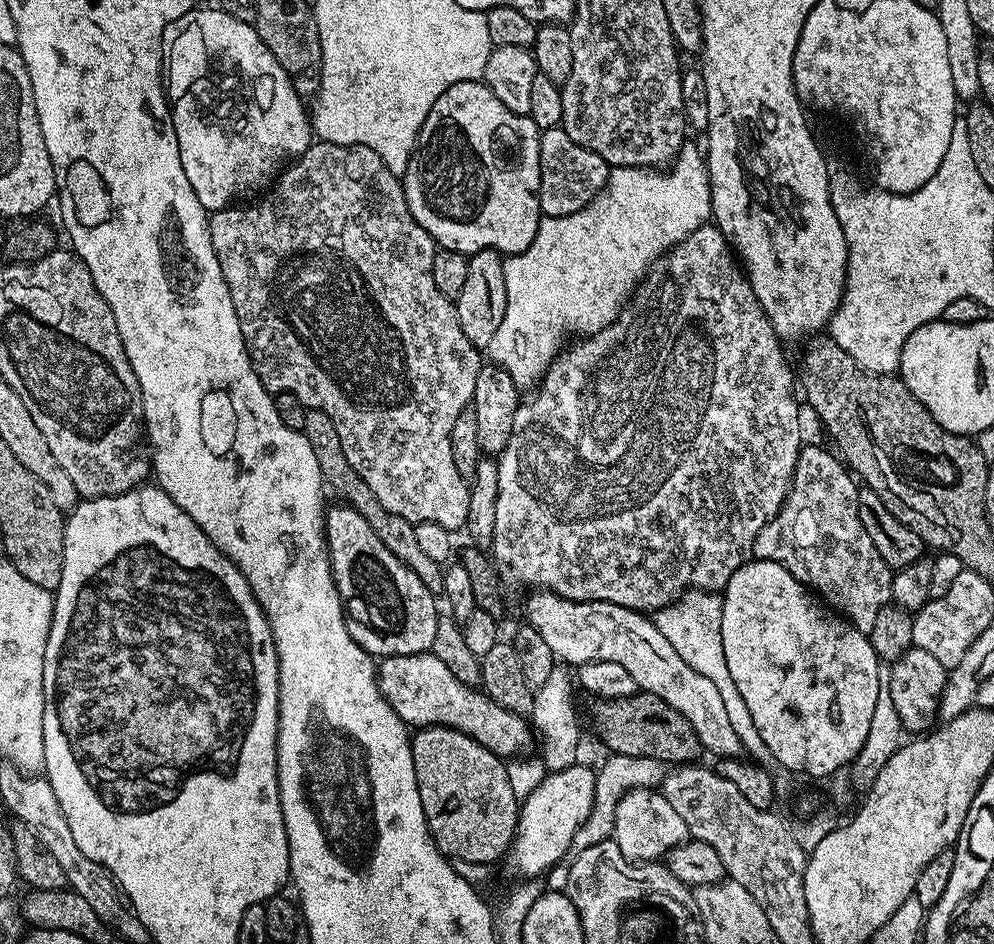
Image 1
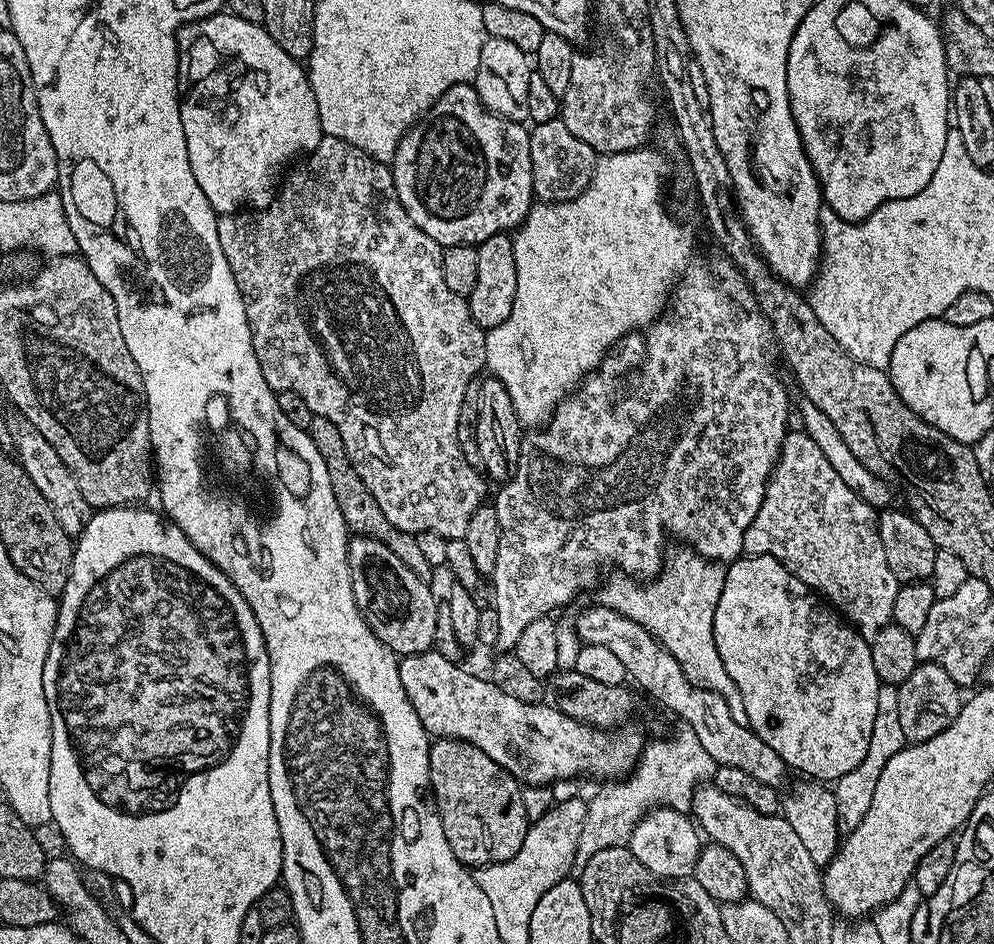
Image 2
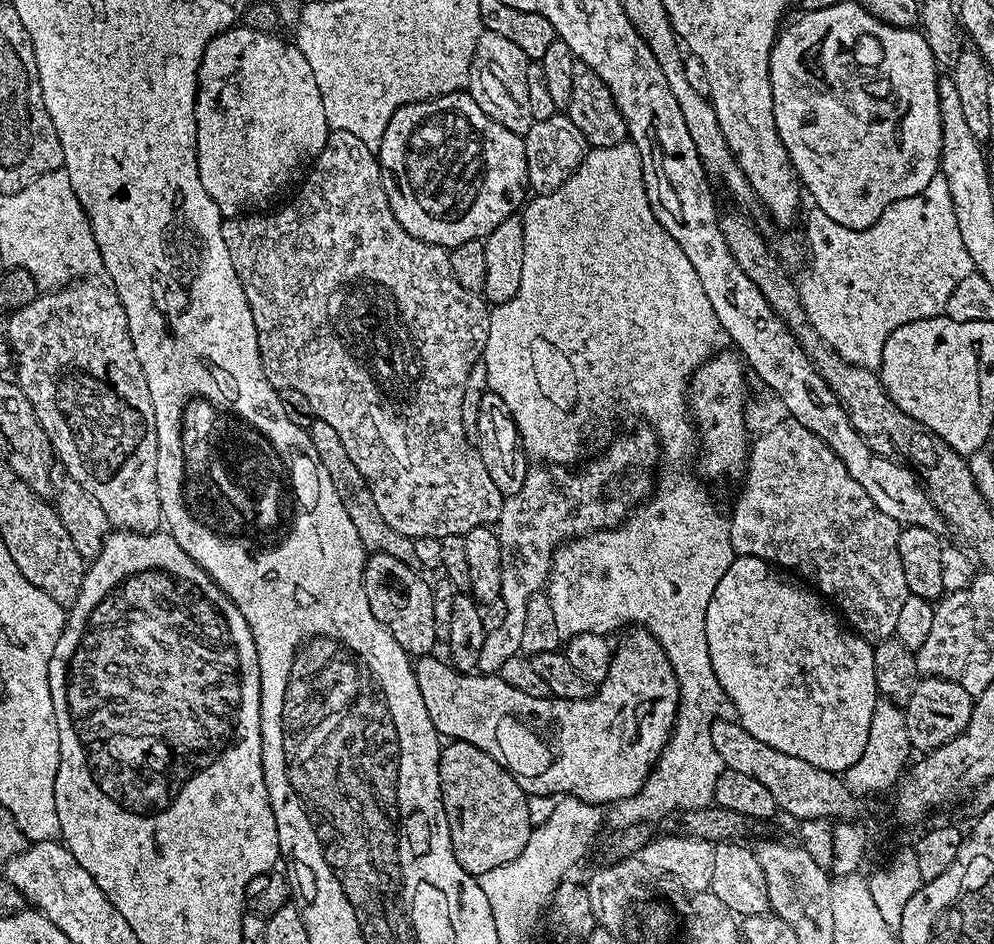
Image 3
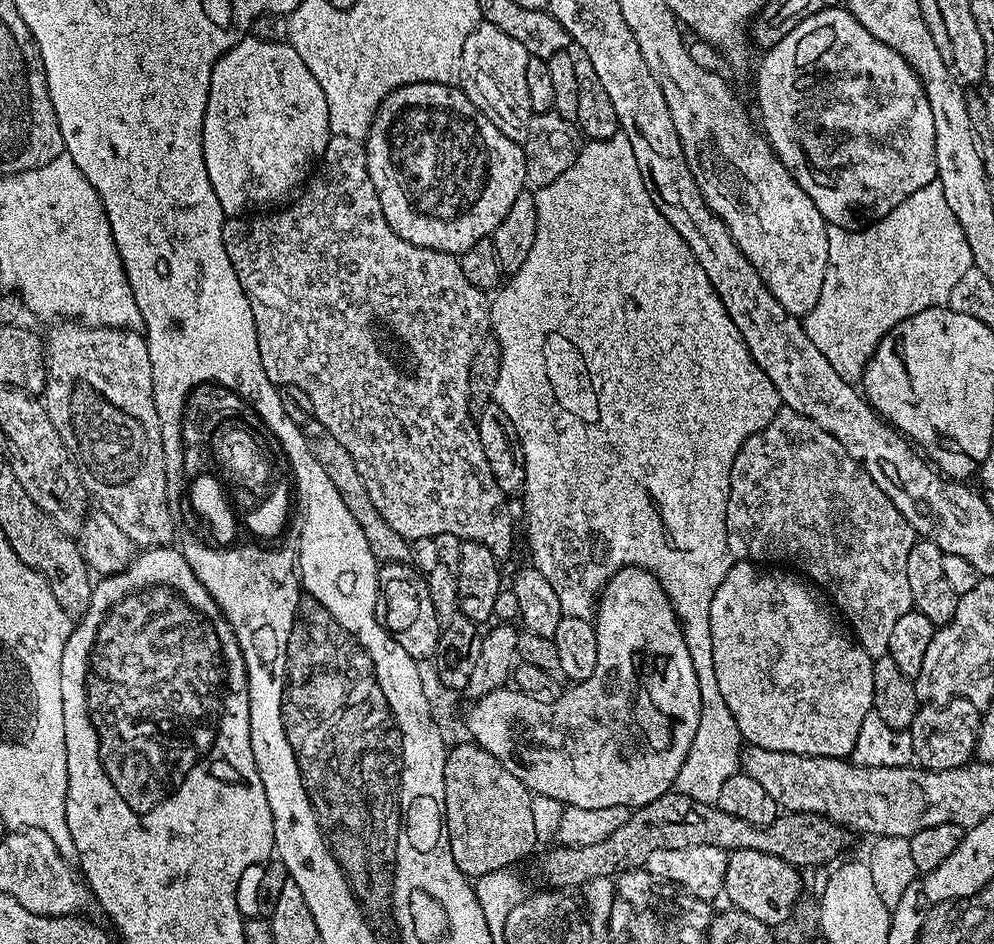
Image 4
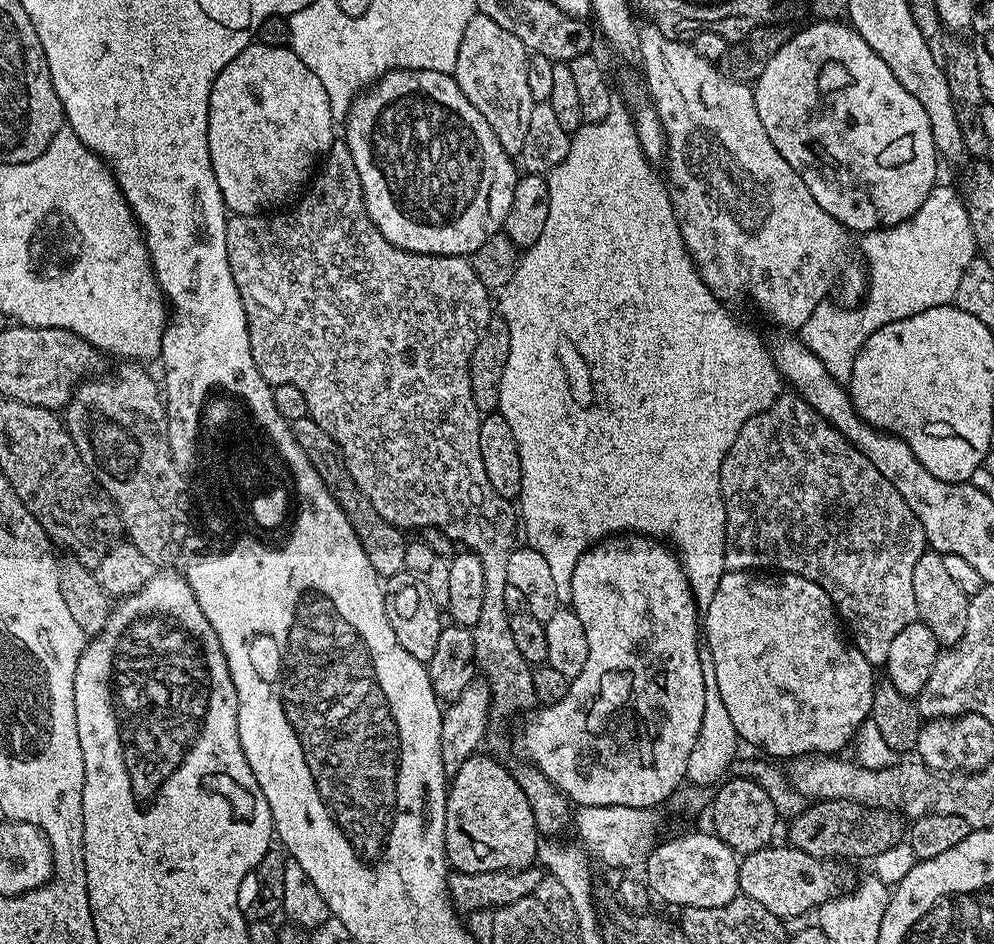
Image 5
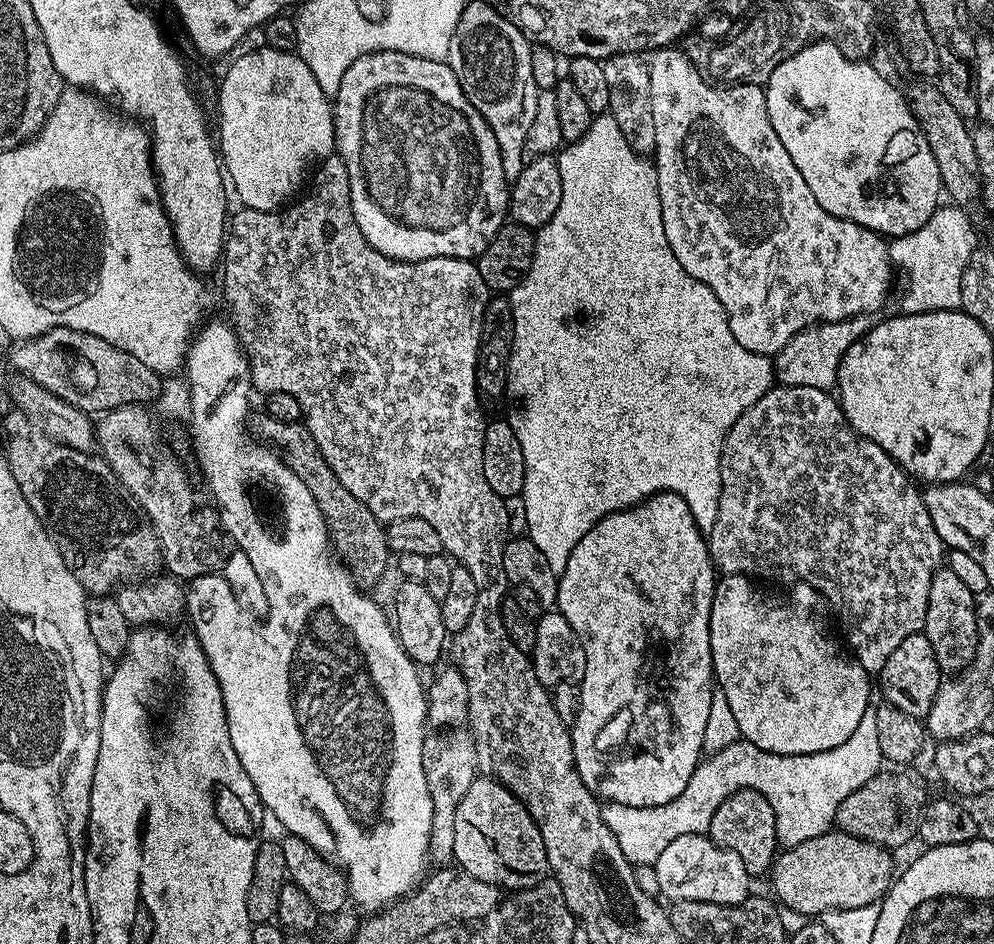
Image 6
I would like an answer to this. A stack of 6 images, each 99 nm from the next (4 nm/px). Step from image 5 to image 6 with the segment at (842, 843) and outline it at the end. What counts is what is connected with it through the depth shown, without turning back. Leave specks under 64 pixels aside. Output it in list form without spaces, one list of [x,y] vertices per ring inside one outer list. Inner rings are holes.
[[[887,770],[877,772],[874,778],[870,778],[870,782],[866,782],[866,786],[858,786],[858,790],[854,790],[854,794],[850,794],[850,798],[846,798],[846,802],[842,802],[842,806],[838,806],[838,814],[836,815],[835,827],[839,831],[856,836],[860,840],[869,840],[871,844],[879,844],[880,847],[889,850],[897,850],[903,844],[908,844],[918,836],[920,827],[920,816],[924,813],[926,797],[924,797],[924,788],[912,776],[907,776],[904,770],[892,770],[896,772],[888,773]]]

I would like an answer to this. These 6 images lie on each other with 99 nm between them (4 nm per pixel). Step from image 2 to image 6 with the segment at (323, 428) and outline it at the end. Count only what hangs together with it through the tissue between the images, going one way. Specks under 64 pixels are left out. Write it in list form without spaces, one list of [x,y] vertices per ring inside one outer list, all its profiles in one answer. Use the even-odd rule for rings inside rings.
[[[260,414],[256,420],[256,432],[255,435],[265,445],[275,446],[277,449],[284,448],[280,450],[290,470],[297,472],[302,482],[310,486],[310,494],[314,494],[318,510],[322,510],[336,555],[350,569],[353,580],[361,589],[372,590],[372,587],[383,578],[388,564],[390,568],[390,549],[384,533],[385,525],[377,520],[375,512],[371,512],[362,501],[354,498],[354,494],[350,494],[350,490],[346,490],[346,486],[342,486],[342,482],[338,482],[334,470],[330,470],[326,458],[322,458],[318,442],[314,442],[310,430],[304,427],[303,423],[287,424],[278,422],[267,414]]]

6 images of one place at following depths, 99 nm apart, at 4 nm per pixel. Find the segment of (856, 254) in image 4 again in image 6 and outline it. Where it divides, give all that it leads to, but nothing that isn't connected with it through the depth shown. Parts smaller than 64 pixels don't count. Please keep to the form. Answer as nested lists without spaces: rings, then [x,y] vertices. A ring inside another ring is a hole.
[[[960,206],[937,207],[936,213],[918,230],[897,236],[888,245],[893,265],[904,275],[904,293],[900,296],[899,311],[904,314],[919,312],[950,312],[962,302],[962,274],[970,254],[978,247],[972,220]],[[871,315],[853,316],[850,320],[830,320],[803,328],[774,357],[774,376],[783,387],[814,386],[825,390],[836,388],[842,358],[854,342],[865,336],[874,323]]]

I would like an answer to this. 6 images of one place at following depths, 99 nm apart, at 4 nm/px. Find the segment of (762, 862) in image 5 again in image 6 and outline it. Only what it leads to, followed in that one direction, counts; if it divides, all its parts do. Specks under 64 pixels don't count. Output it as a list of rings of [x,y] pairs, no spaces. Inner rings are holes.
[[[829,830],[802,846],[781,851],[771,869],[775,899],[809,918],[823,917],[834,908],[857,908],[877,903],[894,883],[893,853],[839,830]]]

